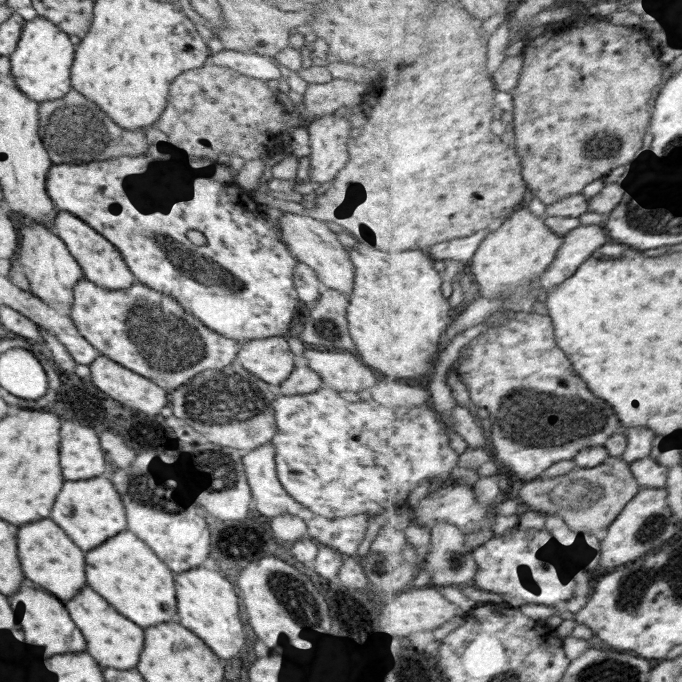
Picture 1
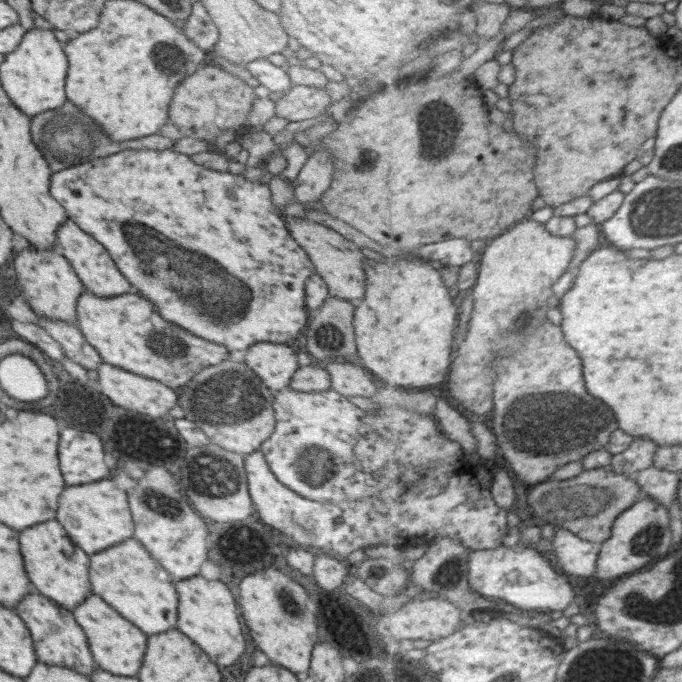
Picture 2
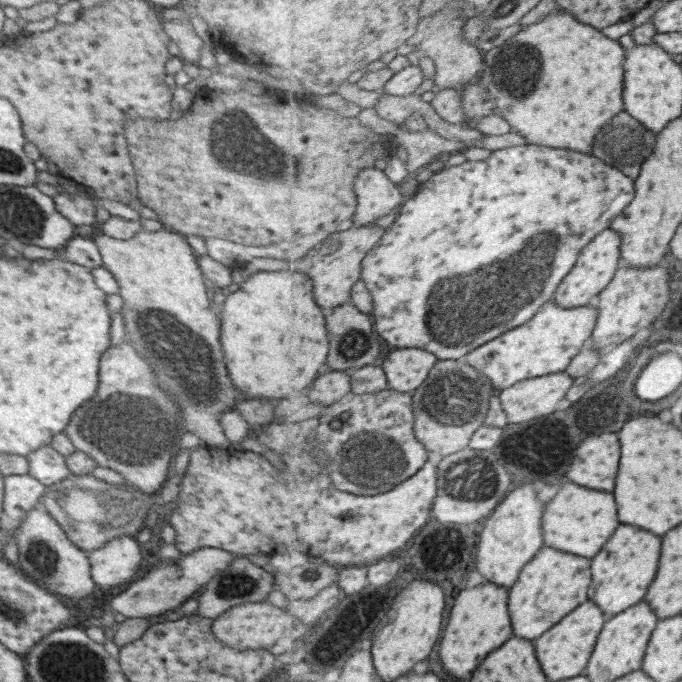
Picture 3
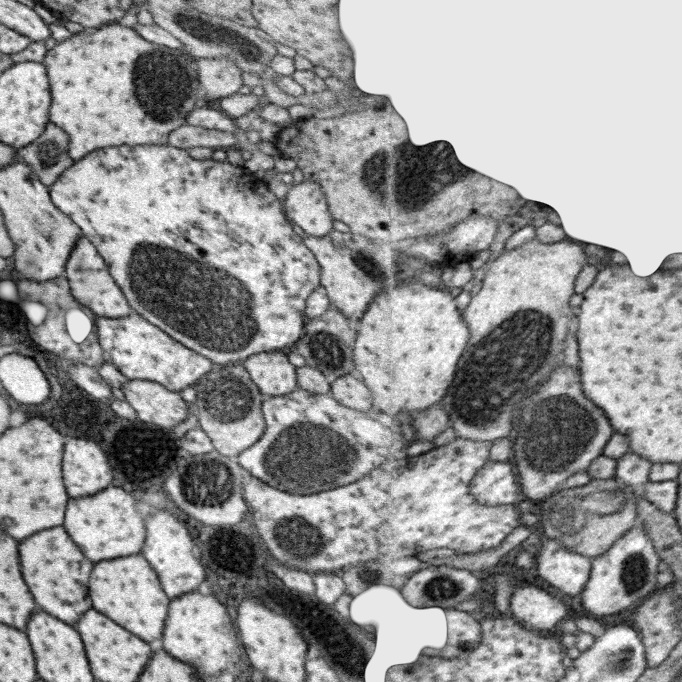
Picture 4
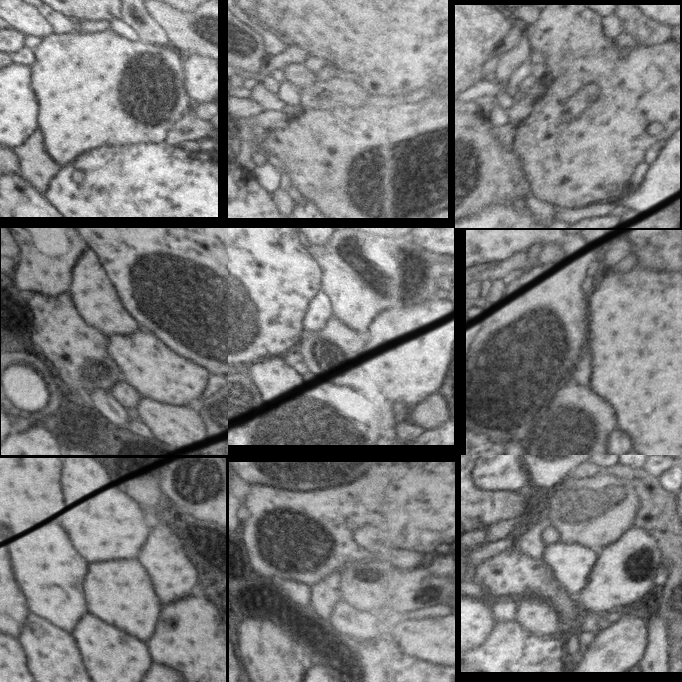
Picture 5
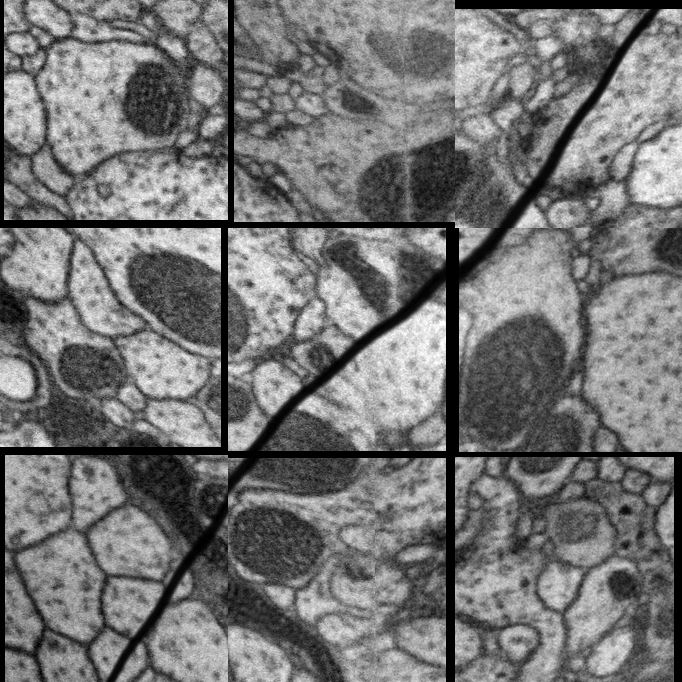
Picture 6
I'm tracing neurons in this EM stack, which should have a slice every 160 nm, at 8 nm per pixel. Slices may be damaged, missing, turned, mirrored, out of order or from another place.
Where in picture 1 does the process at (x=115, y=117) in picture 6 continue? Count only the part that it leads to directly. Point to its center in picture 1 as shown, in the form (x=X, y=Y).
(x=135, y=46)

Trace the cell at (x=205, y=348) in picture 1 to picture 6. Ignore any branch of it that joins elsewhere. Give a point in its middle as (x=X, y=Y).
(x=161, y=369)

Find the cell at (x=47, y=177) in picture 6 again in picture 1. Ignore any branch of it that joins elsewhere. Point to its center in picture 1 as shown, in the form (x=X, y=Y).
(x=75, y=132)

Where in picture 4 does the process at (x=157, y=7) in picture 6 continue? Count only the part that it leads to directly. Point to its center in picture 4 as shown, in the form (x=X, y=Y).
(x=230, y=1)

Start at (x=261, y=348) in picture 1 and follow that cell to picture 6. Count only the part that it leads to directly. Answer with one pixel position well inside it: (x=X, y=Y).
(x=277, y=390)

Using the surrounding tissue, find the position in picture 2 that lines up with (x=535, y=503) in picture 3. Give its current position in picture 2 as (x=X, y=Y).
(x=146, y=503)

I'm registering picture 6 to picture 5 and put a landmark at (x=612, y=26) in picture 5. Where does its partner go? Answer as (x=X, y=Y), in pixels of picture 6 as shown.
(x=621, y=33)

